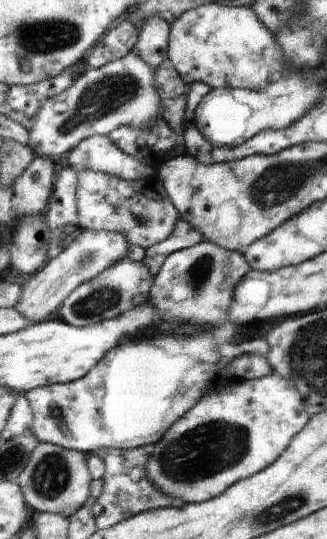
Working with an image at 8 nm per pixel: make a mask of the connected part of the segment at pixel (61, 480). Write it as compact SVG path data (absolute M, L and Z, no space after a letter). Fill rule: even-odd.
M38 443L18 475L17 484L27 506L41 513L56 513L69 518L88 500L91 474L87 455L52 443Z

